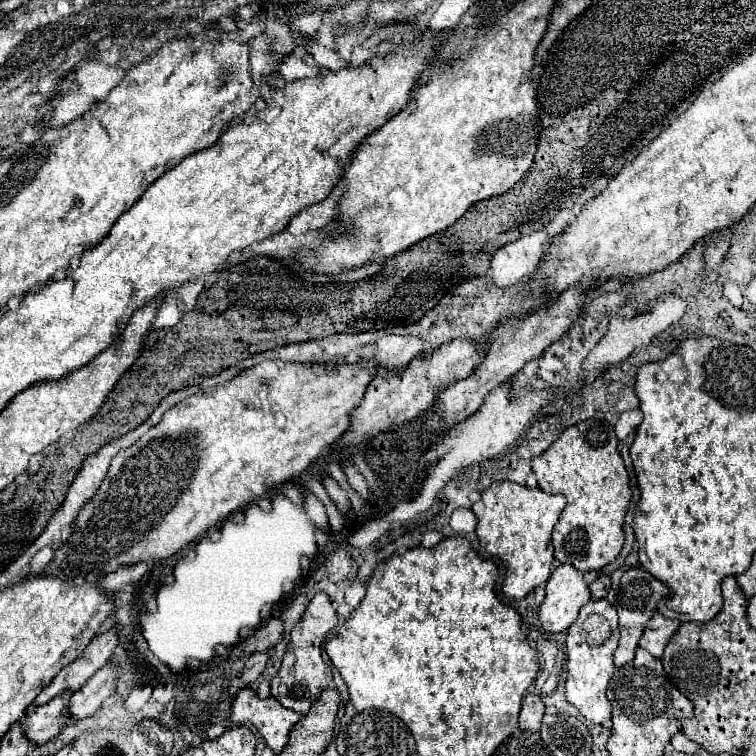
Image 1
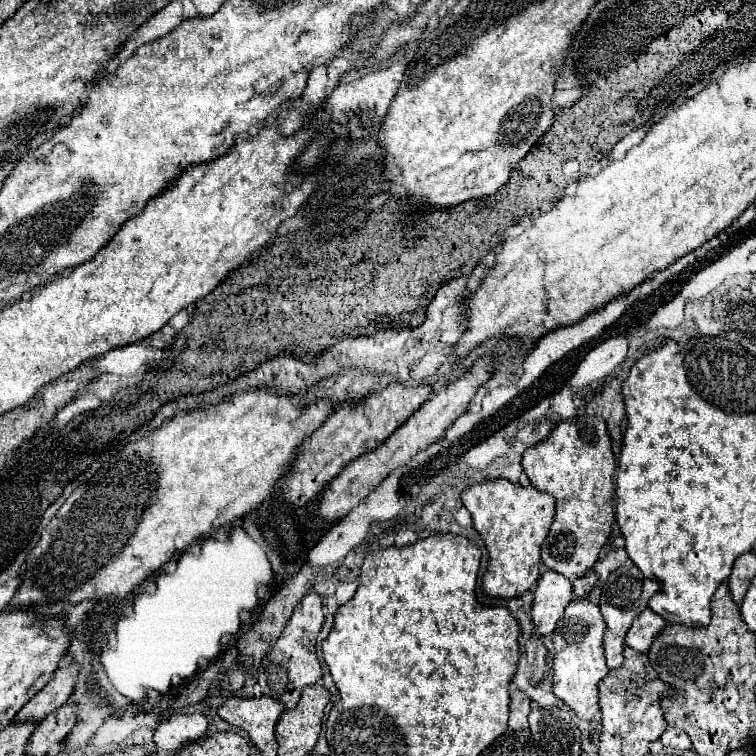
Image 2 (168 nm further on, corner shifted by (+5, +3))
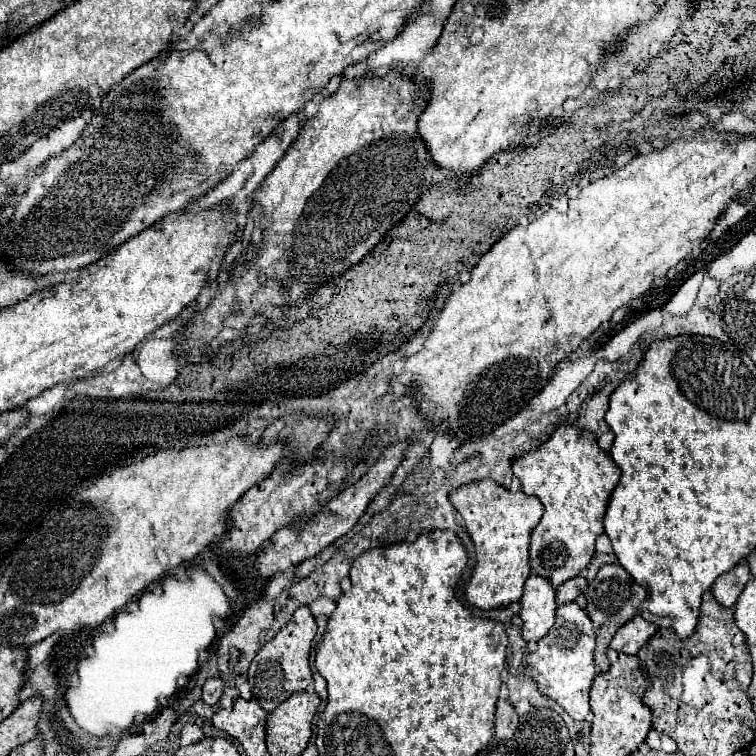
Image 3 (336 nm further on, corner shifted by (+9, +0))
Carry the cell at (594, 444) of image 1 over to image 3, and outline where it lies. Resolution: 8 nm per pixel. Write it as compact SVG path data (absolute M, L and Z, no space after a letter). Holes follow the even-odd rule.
M578 426L556 428L540 448L516 458L512 470L514 476L522 482L522 492L540 498L540 502L544 504L544 516L532 532L532 544L530 544L532 572L548 578L554 586L560 586L562 582L578 576L580 570L584 570L590 564L594 556L594 540L600 534L604 534L604 512L608 506L608 498L614 486L618 484L620 470L610 458L610 454L600 450L596 436L590 430Z

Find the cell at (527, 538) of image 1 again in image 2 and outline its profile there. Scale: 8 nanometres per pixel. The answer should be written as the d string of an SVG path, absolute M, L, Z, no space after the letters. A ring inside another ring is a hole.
M506 479L476 483L462 491L462 503L470 511L476 531L488 551L488 569L482 577L482 591L488 597L512 599L534 589L540 573L540 545L554 517L554 497L534 487L520 487Z

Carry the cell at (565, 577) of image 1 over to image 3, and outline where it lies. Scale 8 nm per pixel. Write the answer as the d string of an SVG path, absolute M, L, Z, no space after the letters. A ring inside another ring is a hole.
M530 576L524 584L524 596L520 598L520 618L522 618L522 638L540 640L554 624L556 588L544 576Z

